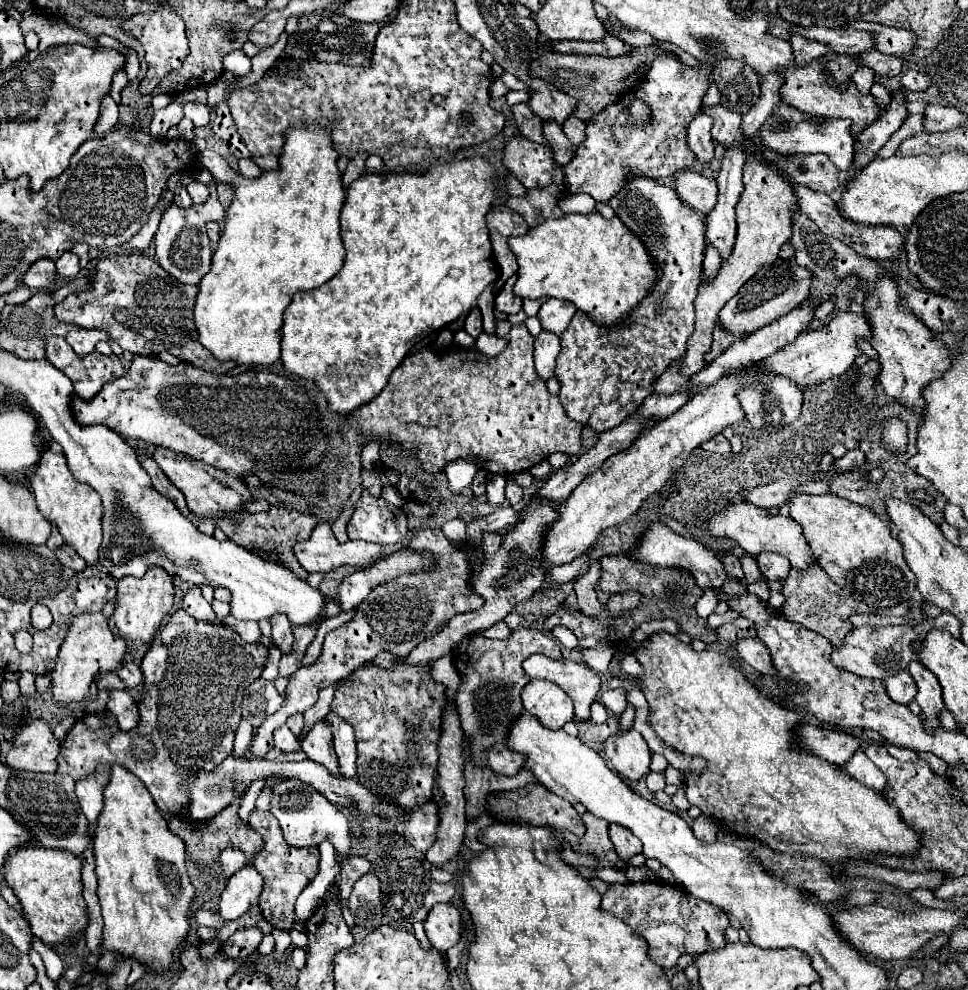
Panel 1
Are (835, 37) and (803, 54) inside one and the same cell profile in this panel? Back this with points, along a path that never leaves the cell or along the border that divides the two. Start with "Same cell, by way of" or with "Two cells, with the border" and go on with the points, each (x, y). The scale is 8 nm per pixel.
Two cells, with the border (791, 35), (801, 34), (804, 38), (807, 38), (808, 40), (821, 42), (822, 44), (828, 46), (828, 48), (832, 52)

